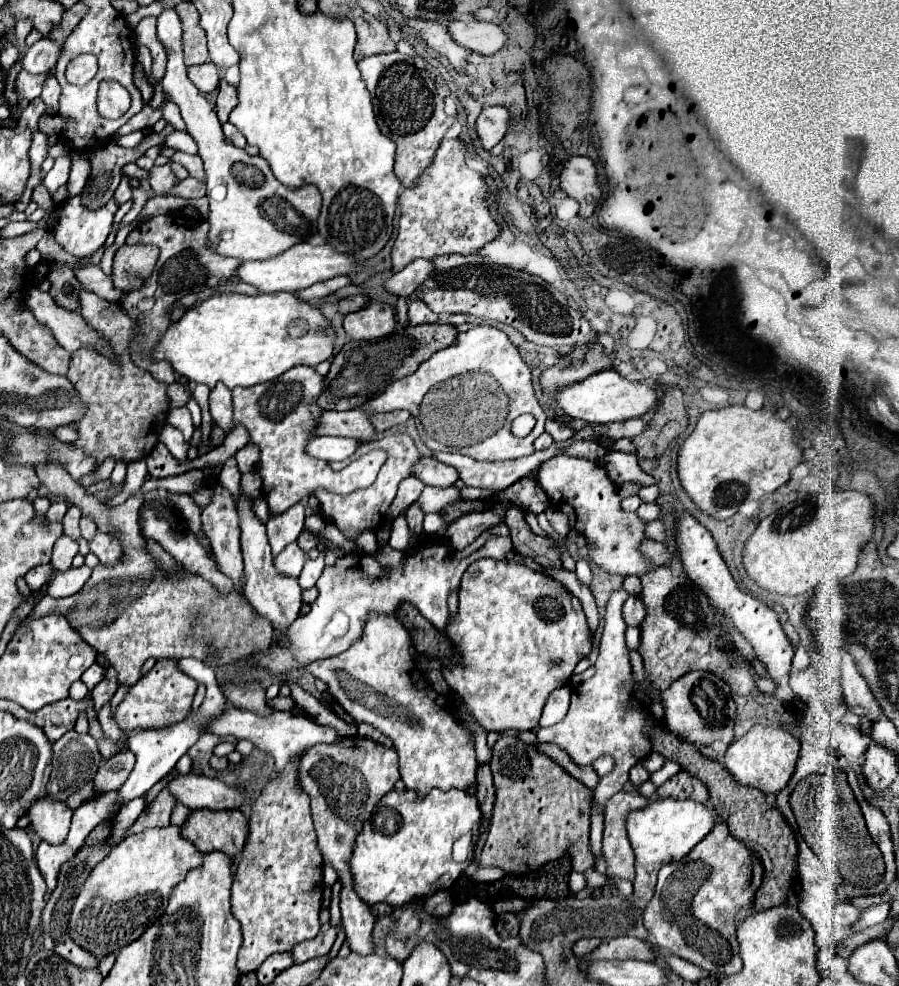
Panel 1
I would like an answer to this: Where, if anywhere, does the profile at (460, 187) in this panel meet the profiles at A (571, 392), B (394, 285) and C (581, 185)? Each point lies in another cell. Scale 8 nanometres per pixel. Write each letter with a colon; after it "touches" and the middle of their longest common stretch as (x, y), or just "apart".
A: apart
B: touches (411, 262)
C: apart

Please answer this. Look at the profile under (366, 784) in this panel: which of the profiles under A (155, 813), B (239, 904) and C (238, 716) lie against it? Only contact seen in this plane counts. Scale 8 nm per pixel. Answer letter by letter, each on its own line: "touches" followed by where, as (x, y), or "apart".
A: apart
B: touches (310, 813)
C: touches (319, 744)

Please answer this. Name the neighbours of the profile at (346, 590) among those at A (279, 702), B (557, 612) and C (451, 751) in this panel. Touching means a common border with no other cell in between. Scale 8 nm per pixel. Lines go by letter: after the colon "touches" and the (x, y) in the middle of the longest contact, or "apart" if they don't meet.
A: apart
B: touches (476, 561)
C: touches (353, 642)

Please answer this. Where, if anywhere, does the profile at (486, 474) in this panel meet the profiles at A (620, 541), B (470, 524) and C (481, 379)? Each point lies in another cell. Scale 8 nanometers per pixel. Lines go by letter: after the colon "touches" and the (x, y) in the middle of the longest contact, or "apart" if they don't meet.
A: touches (545, 461)
B: apart
C: touches (483, 460)

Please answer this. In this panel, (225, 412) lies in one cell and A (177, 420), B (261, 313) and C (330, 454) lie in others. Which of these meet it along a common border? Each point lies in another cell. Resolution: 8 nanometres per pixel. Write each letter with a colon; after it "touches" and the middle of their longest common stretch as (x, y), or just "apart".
A: apart
B: touches (222, 384)
C: apart

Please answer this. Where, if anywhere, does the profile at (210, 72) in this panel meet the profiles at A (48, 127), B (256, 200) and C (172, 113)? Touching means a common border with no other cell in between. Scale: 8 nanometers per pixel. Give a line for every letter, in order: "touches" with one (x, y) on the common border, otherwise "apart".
A: apart
B: touches (193, 82)
C: apart

